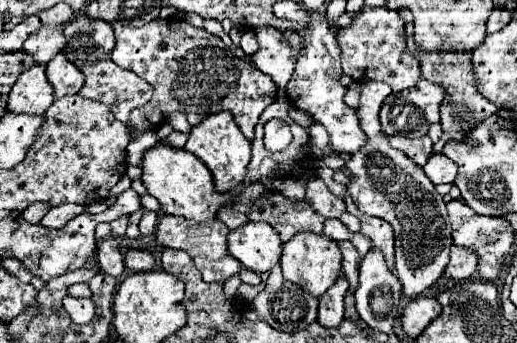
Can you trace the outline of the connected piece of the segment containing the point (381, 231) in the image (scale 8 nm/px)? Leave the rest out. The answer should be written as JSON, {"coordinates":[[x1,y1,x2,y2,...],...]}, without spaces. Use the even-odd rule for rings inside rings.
{"coordinates":[[346,194,344,200,346,200,346,206,348,206,348,212,360,218,360,222,362,222,362,230,360,232,372,238,372,246,378,248,384,254,386,264,390,266,390,270,394,270,394,232,392,232,392,226,386,220,382,220,382,218,362,214,354,206,354,202,352,202,352,198,348,194]]}

